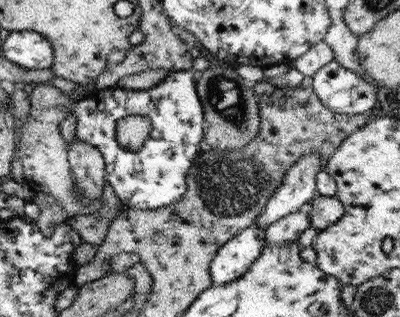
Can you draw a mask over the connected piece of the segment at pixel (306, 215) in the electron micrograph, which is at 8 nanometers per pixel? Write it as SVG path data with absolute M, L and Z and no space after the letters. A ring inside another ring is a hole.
M311 201L305 203L297 213L291 213L266 228L266 247L288 245L300 238L300 235L311 226Z

